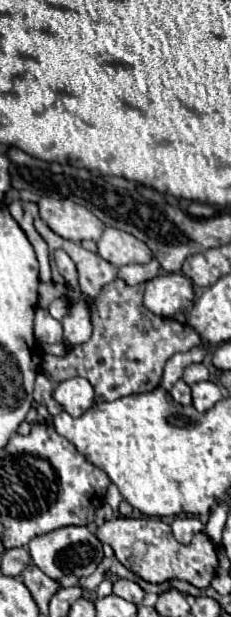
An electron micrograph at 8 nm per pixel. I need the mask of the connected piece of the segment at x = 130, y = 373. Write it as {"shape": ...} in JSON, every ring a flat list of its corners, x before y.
{"shape":[[122,280,104,286,92,304,92,338,74,346,60,358,46,354,42,362,46,374,54,382,64,382,76,374,86,378,96,392,96,402,110,402,154,390,162,380,166,360,176,352,188,352,194,346,202,346,202,340,192,326,150,314,142,304,142,292,144,284,126,286]]}

